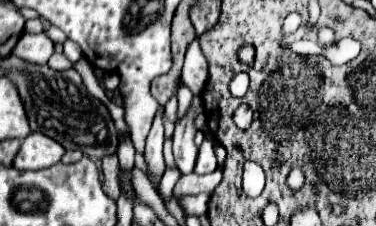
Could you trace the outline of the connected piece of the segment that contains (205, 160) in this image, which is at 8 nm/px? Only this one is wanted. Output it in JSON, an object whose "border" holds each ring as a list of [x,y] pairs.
{"border":[[[204,139],[204,143],[200,145],[200,153],[198,153],[198,161],[196,161],[194,173],[198,173],[198,175],[212,173],[216,167],[218,167],[218,161],[216,161],[212,143],[210,143],[210,139]]]}

